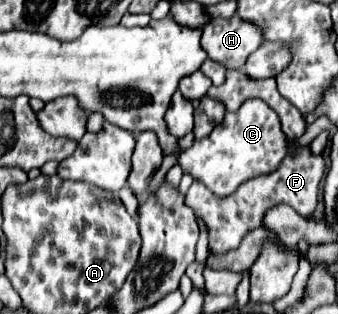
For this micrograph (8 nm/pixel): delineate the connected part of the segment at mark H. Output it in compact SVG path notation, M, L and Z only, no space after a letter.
M241 16L213 18L203 28L203 50L229 70L243 68L247 56L263 44L263 30Z

